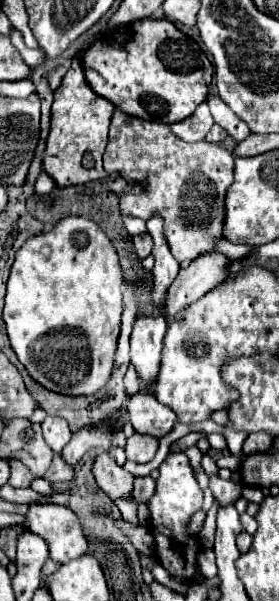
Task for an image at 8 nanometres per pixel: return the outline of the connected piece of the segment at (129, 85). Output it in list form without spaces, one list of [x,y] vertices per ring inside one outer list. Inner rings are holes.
[[[145,18],[141,22],[133,22],[129,30],[131,30],[131,36],[123,44],[115,44],[115,42],[109,42],[107,38],[99,38],[81,52],[81,66],[85,70],[87,84],[95,90],[95,94],[103,96],[125,114],[137,116],[141,120],[175,124],[191,116],[195,108],[201,102],[205,102],[209,94],[209,84],[213,78],[213,66],[205,56],[205,52],[187,34],[179,32],[173,22],[165,18],[161,20]]]

